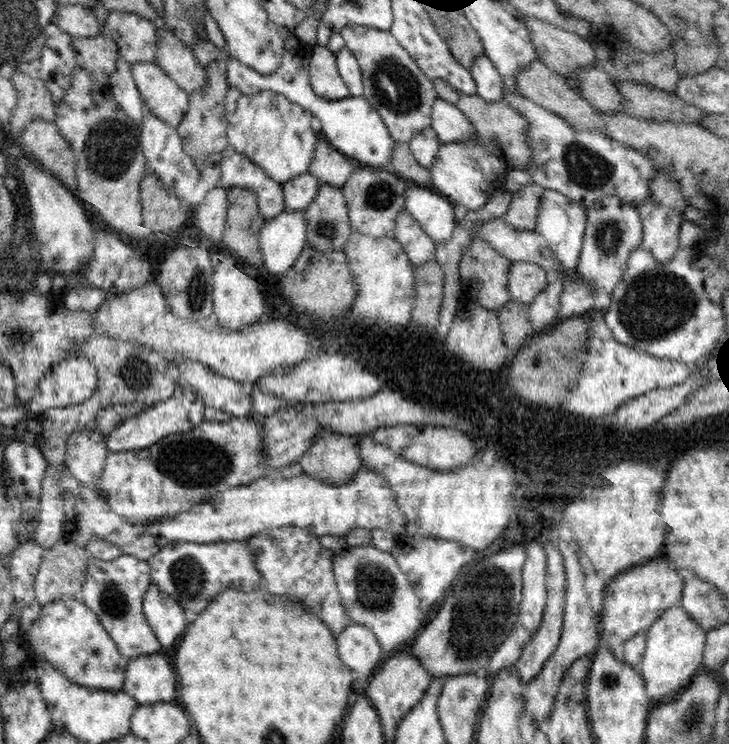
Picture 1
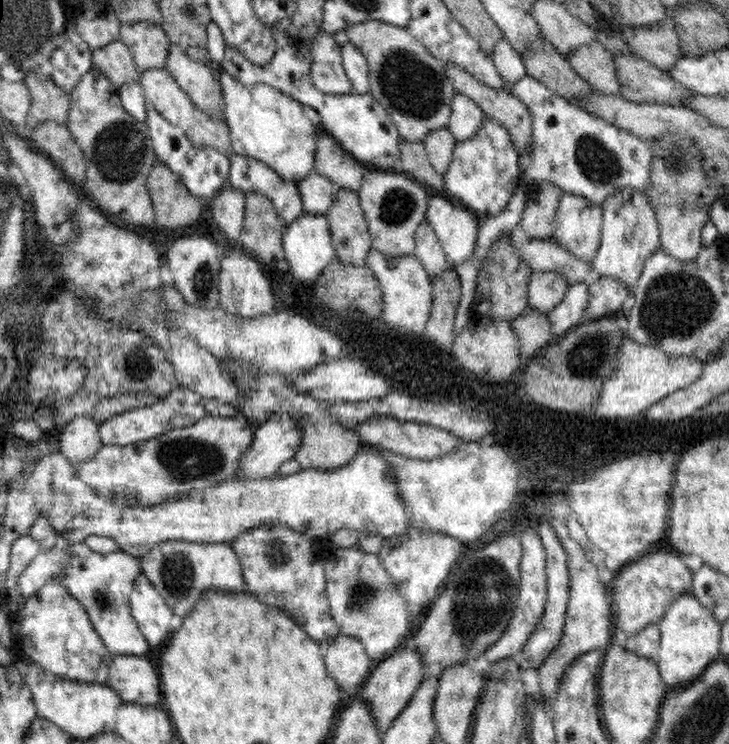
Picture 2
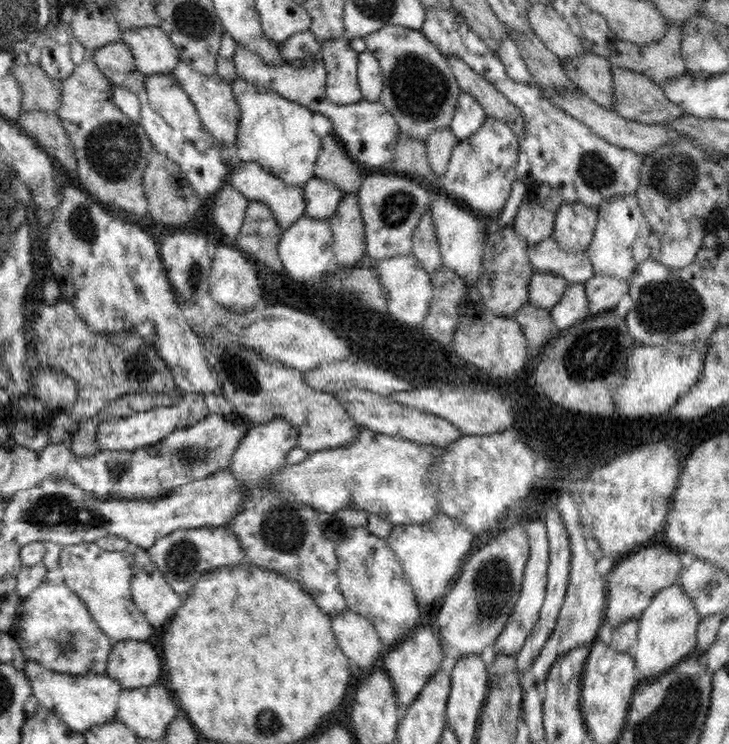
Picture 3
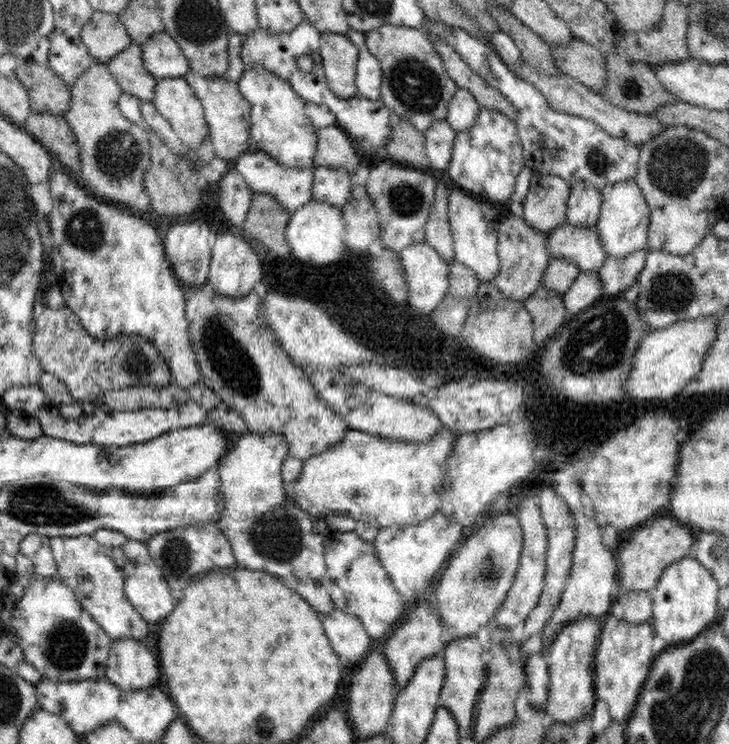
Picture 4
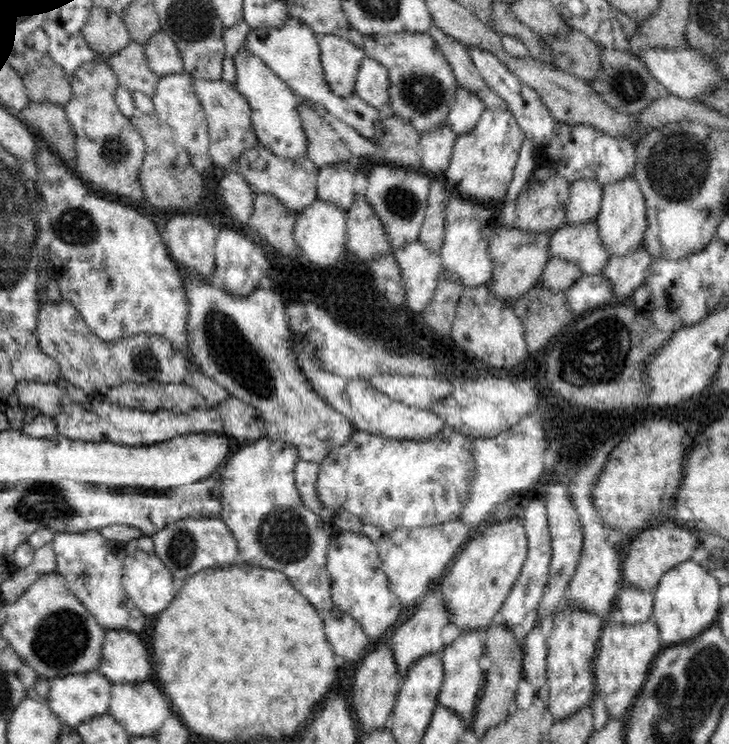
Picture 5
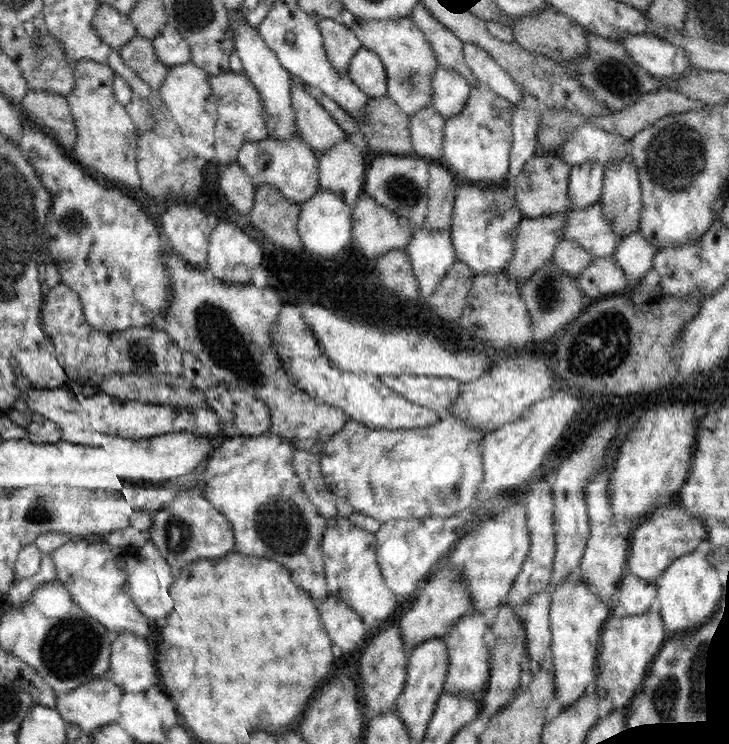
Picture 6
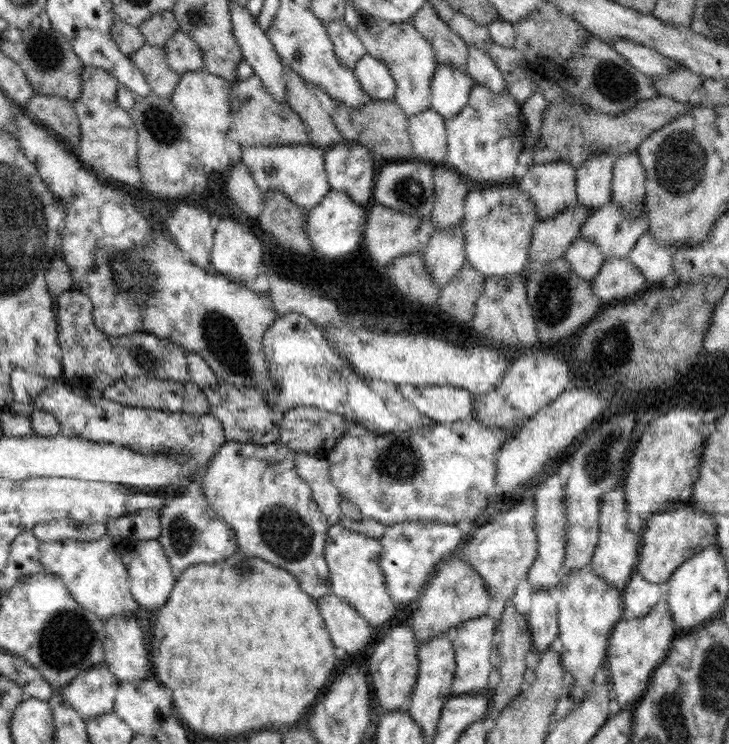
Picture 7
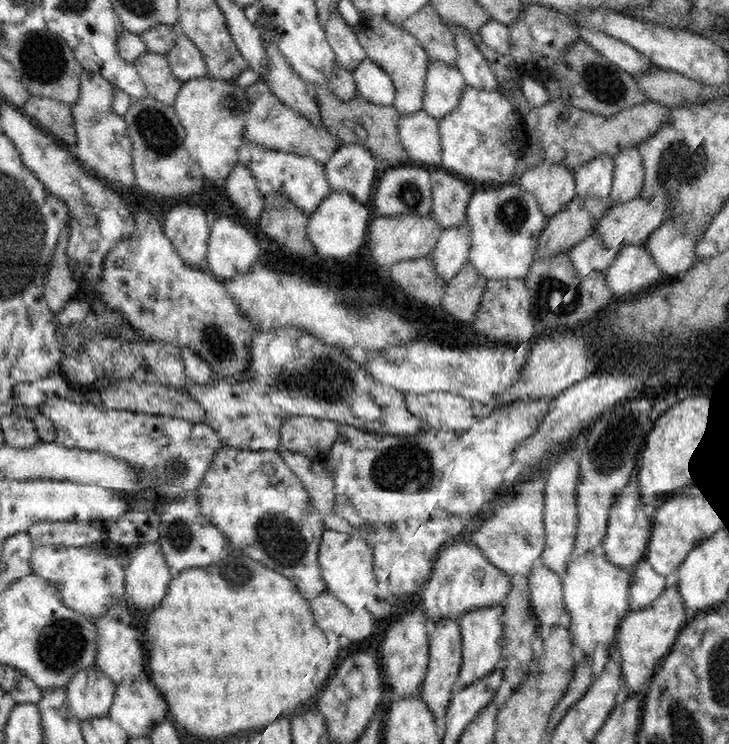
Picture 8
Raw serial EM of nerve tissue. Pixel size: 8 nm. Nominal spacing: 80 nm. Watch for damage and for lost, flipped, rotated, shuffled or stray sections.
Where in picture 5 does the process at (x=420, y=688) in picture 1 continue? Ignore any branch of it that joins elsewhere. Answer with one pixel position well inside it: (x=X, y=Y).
(x=421, y=636)

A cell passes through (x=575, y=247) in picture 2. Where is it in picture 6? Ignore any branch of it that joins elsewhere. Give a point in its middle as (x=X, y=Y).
(x=586, y=180)

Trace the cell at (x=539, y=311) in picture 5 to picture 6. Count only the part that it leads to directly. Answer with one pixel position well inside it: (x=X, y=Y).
(x=552, y=298)

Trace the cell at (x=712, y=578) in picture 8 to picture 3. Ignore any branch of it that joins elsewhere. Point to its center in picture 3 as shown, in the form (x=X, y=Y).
(x=667, y=628)

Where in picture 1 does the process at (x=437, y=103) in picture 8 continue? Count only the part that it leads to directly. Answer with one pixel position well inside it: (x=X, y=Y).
(x=450, y=125)

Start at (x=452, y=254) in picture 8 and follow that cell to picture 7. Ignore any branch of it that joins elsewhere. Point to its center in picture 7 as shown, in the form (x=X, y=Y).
(x=445, y=254)

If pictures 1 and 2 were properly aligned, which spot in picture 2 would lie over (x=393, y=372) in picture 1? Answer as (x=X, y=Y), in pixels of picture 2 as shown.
(x=389, y=375)

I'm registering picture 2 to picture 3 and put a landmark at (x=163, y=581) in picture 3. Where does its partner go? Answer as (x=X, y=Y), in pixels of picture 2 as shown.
(x=158, y=591)

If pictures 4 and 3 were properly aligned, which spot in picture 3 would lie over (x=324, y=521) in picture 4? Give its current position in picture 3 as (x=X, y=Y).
(x=335, y=512)

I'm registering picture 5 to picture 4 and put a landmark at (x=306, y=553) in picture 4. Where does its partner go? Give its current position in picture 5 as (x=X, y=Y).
(x=312, y=556)

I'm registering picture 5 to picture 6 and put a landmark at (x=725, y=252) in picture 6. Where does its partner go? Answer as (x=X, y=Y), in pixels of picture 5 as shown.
(x=728, y=261)

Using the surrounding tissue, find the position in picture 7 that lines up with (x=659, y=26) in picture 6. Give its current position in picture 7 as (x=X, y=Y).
(x=663, y=33)

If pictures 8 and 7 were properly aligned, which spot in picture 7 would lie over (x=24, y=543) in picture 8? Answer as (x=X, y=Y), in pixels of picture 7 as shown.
(x=28, y=537)

